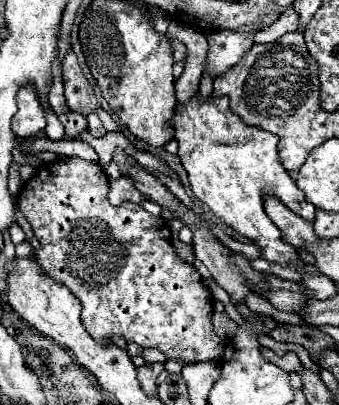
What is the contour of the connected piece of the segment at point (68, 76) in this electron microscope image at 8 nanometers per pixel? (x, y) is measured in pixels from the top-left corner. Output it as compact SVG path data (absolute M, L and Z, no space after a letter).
M70 51L64 59L64 73L62 73L62 79L64 79L64 95L66 95L66 101L70 105L72 111L76 113L82 113L82 115L88 115L88 113L96 113L104 125L106 131L120 131L120 127L114 123L114 119L110 117L110 113L106 113L96 95L94 95L94 89L90 85L90 81L82 75L82 69L78 67L76 63L76 55Z

